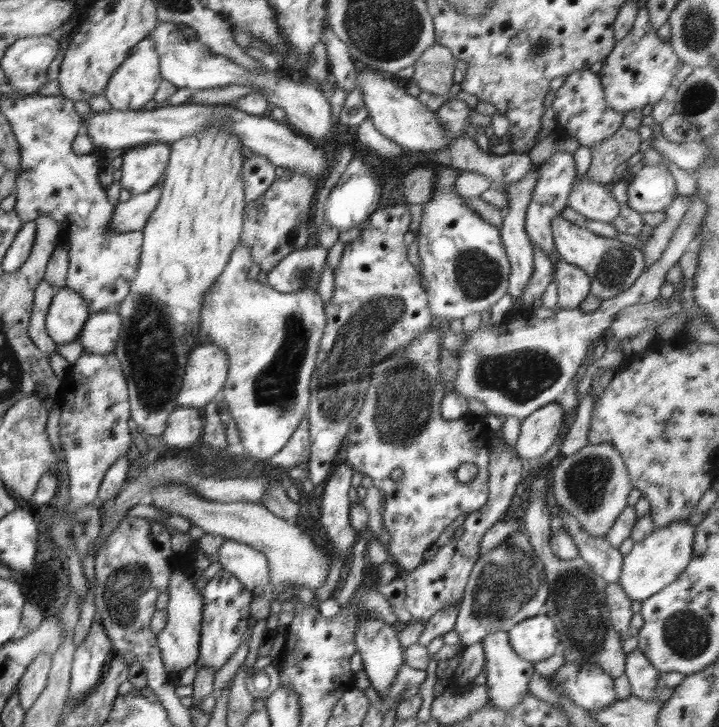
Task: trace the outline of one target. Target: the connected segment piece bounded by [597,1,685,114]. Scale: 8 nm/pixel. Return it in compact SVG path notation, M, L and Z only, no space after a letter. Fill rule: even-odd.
M642 1L630 32L614 45L610 55L603 60L602 70L597 74L608 106L620 114L628 114L636 108L647 111L658 100L671 94L670 84L685 64L674 53L670 39L661 40L658 37L650 25L648 12L649 9Z

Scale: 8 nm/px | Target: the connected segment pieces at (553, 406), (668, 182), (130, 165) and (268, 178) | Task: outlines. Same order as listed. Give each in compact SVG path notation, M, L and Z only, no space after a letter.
M557 402L542 406L537 412L521 421L515 443L517 456L535 462L552 447L563 427L563 411Z
M648 165L627 186L628 205L638 213L660 213L677 195L674 177L666 165Z
M164 141L142 143L133 150L127 149L121 155L123 163L117 176L122 188L134 195L159 185L168 166L170 151L170 143Z
M254 153L252 157L244 160L242 168L244 194L248 204L258 200L270 188L276 178L276 166L265 156Z

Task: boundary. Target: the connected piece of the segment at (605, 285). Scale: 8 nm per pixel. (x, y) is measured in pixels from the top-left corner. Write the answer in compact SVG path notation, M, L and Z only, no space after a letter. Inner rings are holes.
M558 214L552 220L552 238L554 248L560 259L580 267L590 277L590 292L603 300L608 300L626 292L645 269L643 252L627 245L621 237L608 238L591 230L576 226Z

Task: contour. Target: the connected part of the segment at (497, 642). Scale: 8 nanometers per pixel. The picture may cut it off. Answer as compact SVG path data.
M502 627L493 629L481 642L487 672L488 701L492 701L496 707L504 709L504 711L514 708L514 705L529 692L528 683L535 672L533 662L521 659L509 642L509 634Z

